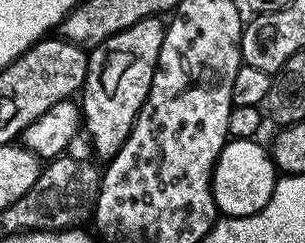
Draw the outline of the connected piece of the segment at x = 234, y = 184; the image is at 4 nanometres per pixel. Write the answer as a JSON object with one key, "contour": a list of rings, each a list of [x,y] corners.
{"contour":[[[228,139],[227,145],[221,150],[218,160],[215,162],[215,170],[211,174],[211,193],[215,199],[216,209],[223,216],[252,216],[257,214],[269,201],[275,189],[277,169],[275,161],[272,160],[270,151],[259,145],[258,139],[249,140]]]}

